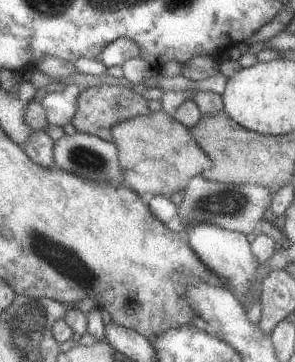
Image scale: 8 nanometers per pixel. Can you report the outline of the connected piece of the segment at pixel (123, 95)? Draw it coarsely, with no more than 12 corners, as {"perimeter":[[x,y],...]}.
{"perimeter":[[82,87],[69,123],[111,141],[117,123],[151,112],[129,88]]}

